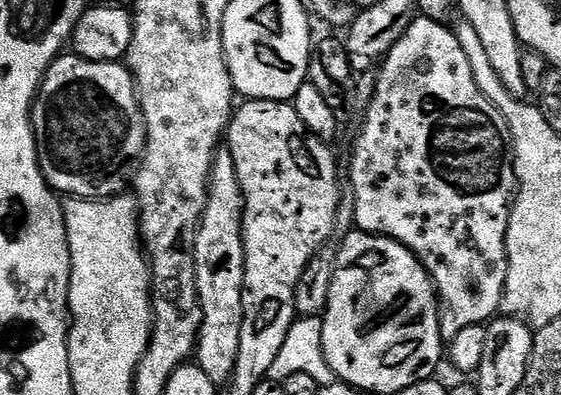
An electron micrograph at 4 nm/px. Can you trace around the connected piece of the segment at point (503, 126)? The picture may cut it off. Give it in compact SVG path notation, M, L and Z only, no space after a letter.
M424 16L414 17L403 37L389 49L376 71L377 87L369 109L364 111L365 123L361 126L361 135L353 146L353 159L349 162L349 182L351 193L355 200L355 223L358 231L367 234L379 234L383 238L390 238L403 244L423 264L423 268L431 276L433 286L437 289L439 305L441 307L441 336L448 340L459 336L463 328L480 326L488 323L501 309L503 292L507 284L507 228L509 227L509 212L513 208L517 192L517 177L513 171L513 156L509 140L509 129L503 116L479 92L479 84L475 84L475 76L471 76L471 64L467 64L467 55L459 44L456 33L448 30L448 25L432 22Z

